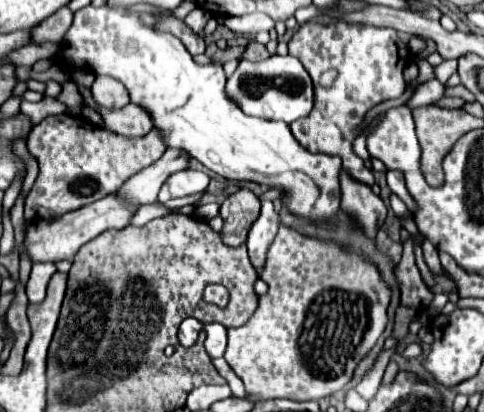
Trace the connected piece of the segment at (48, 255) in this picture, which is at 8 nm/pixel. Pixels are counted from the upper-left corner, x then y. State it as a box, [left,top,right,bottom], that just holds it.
[26,193,136,261]

